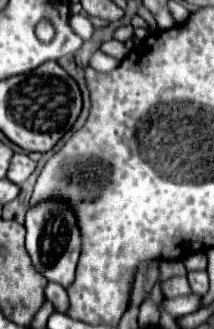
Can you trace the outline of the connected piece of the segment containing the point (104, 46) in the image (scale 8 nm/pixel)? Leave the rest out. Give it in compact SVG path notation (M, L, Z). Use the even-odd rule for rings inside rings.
M115 39L108 40L101 44L100 50L118 60L123 60L130 50L126 48L123 42L117 41Z

